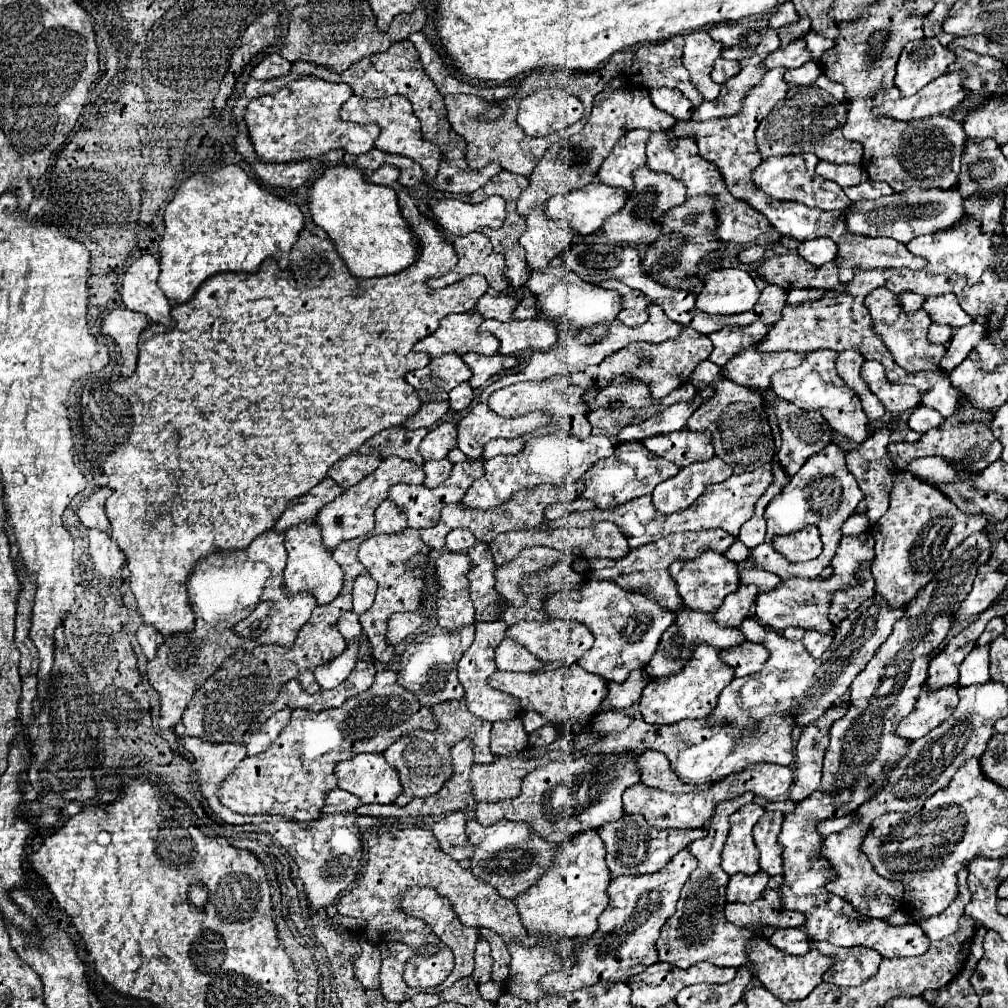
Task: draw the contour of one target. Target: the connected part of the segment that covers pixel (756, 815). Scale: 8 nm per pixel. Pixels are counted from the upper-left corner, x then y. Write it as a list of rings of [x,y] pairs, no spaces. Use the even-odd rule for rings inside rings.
[[[750,802],[742,806],[738,812],[730,816],[730,834],[722,852],[722,868],[726,874],[756,874],[758,866],[758,850],[752,842],[752,828],[762,818],[764,808]]]

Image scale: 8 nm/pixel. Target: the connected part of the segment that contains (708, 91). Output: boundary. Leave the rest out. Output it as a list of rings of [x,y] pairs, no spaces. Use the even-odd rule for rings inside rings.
[[[692,32],[686,36],[682,62],[690,72],[692,84],[704,94],[706,100],[714,100],[720,94],[720,84],[710,78],[714,60],[720,56],[720,42],[708,38],[706,32]]]

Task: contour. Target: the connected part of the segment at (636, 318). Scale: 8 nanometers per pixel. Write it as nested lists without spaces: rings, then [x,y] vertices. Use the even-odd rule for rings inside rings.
[[[604,280],[598,286],[616,290],[620,294],[622,308],[620,308],[620,314],[616,318],[622,324],[626,324],[630,328],[636,328],[636,326],[640,326],[644,322],[644,310],[646,310],[648,302],[646,302],[644,294],[640,294],[640,290],[632,290],[632,288],[624,286],[622,282],[616,282],[616,280]]]

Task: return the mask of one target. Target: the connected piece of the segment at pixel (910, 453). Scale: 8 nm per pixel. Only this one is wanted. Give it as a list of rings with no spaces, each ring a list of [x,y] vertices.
[[[960,406],[958,412],[952,414],[950,418],[946,418],[938,428],[924,432],[918,442],[914,442],[914,444],[890,442],[888,444],[890,458],[900,470],[908,470],[908,464],[916,458],[940,456],[940,458],[948,460],[960,472],[980,474],[980,470],[990,466],[992,462],[996,462],[1002,454],[1000,442],[996,440],[992,430],[988,430],[990,420],[992,420],[992,414],[980,414],[980,410],[972,410],[972,406]]]

